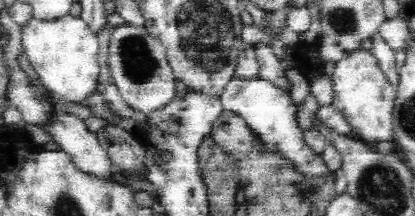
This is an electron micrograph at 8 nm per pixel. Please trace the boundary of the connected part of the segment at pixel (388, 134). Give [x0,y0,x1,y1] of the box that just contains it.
[333,48,396,143]

